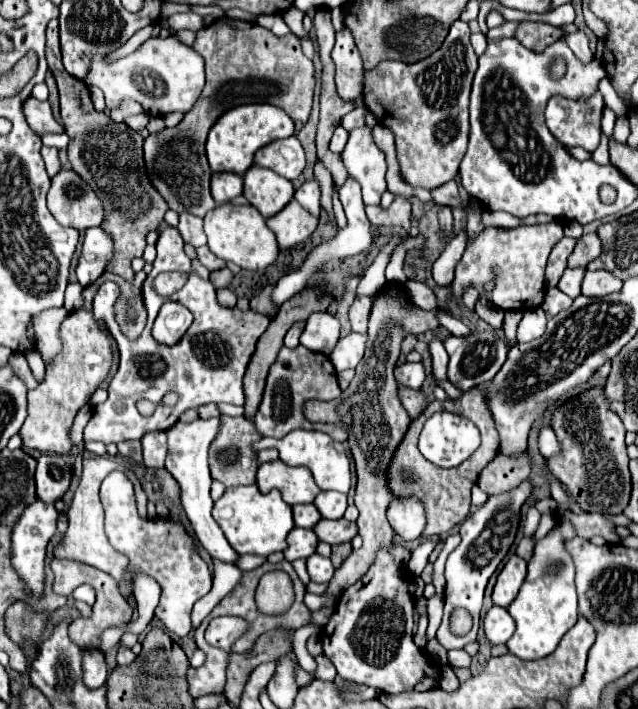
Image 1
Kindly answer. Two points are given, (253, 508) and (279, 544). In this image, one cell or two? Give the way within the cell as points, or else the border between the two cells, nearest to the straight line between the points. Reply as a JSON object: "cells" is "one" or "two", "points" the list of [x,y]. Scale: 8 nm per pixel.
{"cells":"one","points":[[269,524]]}

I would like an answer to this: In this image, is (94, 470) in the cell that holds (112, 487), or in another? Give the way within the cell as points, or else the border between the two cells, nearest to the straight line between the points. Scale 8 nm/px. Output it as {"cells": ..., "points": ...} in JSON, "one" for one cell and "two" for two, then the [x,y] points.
{"cells":"two","points":[[104,526],[105,514],[102,501],[100,500],[100,490],[105,477],[116,470],[123,471],[131,480],[131,483],[133,483],[140,516]]}

